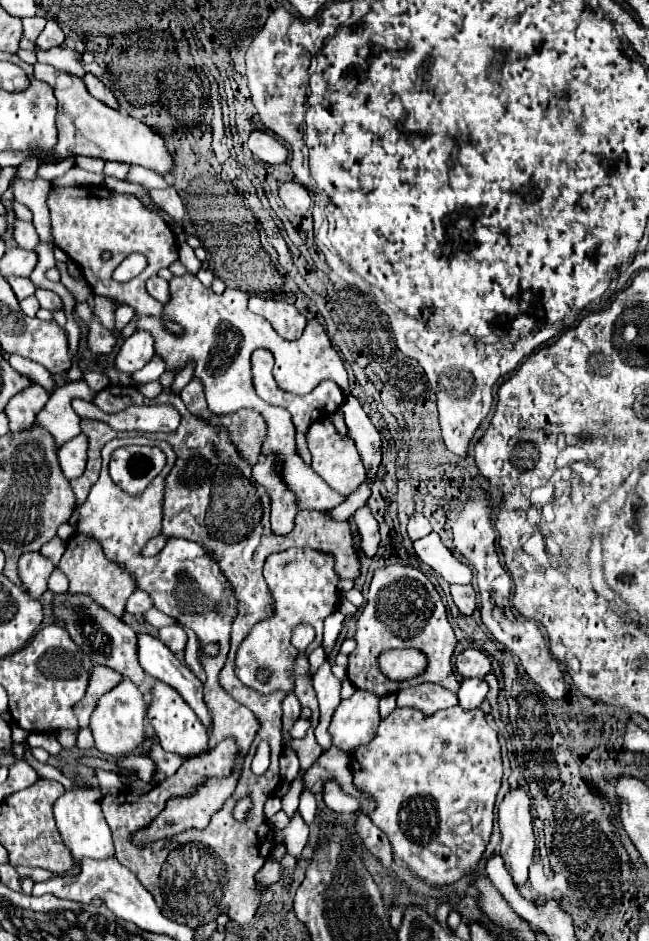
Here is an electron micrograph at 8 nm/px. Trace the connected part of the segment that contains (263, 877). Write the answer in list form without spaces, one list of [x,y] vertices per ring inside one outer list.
[[[268,858],[266,864],[264,864],[264,868],[258,872],[256,880],[260,880],[260,882],[266,884],[266,886],[270,886],[270,884],[276,882],[278,878],[280,878],[280,862],[274,860],[274,858]]]

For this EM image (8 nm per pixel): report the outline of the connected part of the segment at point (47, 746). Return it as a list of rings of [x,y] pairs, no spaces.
[[[31,732],[29,735],[28,744],[30,744],[31,748],[41,747],[44,750],[48,750],[50,754],[58,754],[62,750],[62,746],[56,740],[56,734],[54,733]]]

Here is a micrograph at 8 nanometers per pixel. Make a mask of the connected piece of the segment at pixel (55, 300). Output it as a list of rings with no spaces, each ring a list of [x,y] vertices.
[[[38,288],[36,298],[38,298],[40,306],[46,308],[46,310],[50,310],[50,312],[56,312],[56,310],[62,310],[62,308],[64,308],[60,296],[54,294],[54,292],[50,292],[50,290],[42,290],[42,288]]]

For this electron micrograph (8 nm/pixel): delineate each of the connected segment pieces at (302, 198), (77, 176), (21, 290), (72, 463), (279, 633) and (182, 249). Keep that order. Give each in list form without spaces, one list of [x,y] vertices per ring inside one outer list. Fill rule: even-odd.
[[[284,182],[278,190],[278,196],[282,198],[284,206],[292,212],[292,214],[298,214],[298,216],[304,216],[310,208],[310,194],[308,190],[298,184],[298,182]]]
[[[70,168],[62,178],[52,178],[50,184],[72,188],[72,186],[104,186],[104,174],[90,174],[82,168]]]
[[[10,276],[8,284],[12,286],[12,290],[14,290],[14,294],[16,294],[18,300],[24,300],[24,298],[28,298],[28,296],[32,296],[36,292],[36,286],[34,286],[34,282],[30,278]]]
[[[78,434],[70,442],[64,442],[62,448],[58,450],[60,468],[68,480],[82,476],[82,472],[86,468],[86,448],[88,448],[86,436]]]
[[[290,548],[278,554],[272,554],[264,564],[264,578],[274,596],[274,616],[256,624],[250,634],[242,640],[236,656],[236,676],[240,682],[258,692],[292,692],[294,690],[294,662],[299,651],[292,646],[292,630],[298,624],[310,624],[316,630],[316,638],[305,650],[309,654],[314,648],[322,644],[322,622],[328,614],[338,608],[340,592],[338,592],[338,574],[334,572],[334,558],[326,552],[312,550],[312,548]],[[268,668],[272,678],[266,684],[256,680],[256,670]]]
[[[186,242],[178,244],[179,261],[186,267],[187,272],[197,275],[202,268],[201,261],[195,256],[193,248]]]

